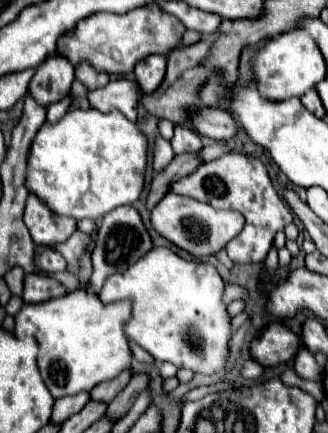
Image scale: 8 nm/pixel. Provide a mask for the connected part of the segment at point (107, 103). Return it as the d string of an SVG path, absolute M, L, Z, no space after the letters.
M119 79L111 81L107 87L99 91L89 91L89 101L93 103L93 109L99 111L121 111L129 121L135 123L135 109L137 109L137 97L141 95L141 89L135 81Z

